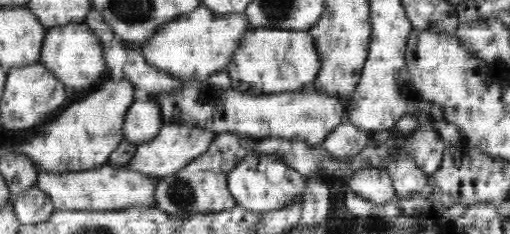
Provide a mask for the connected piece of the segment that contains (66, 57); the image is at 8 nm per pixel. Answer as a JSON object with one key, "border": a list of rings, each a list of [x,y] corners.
{"border":[[[70,23],[47,29],[39,63],[48,68],[66,86],[88,86],[106,72],[103,43],[87,23]]]}

